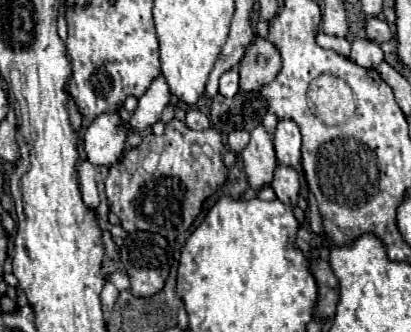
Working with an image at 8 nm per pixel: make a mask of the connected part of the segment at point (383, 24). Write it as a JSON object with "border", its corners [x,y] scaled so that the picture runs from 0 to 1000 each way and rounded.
{"border":[[[920,48],[895,54],[895,66],[891,66],[891,102],[895,102],[900,120],[910,120],[920,133],[929,133],[929,127],[939,127],[939,120],[954,114],[954,90],[949,90],[944,66],[934,54],[920,54]]]}

